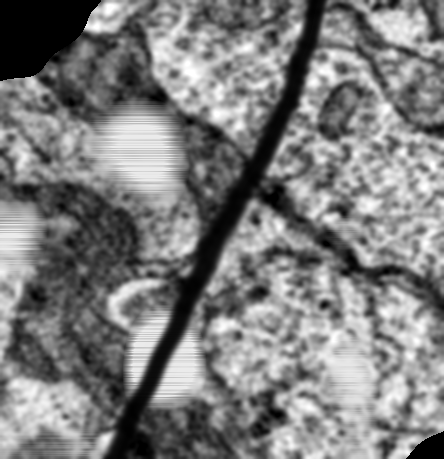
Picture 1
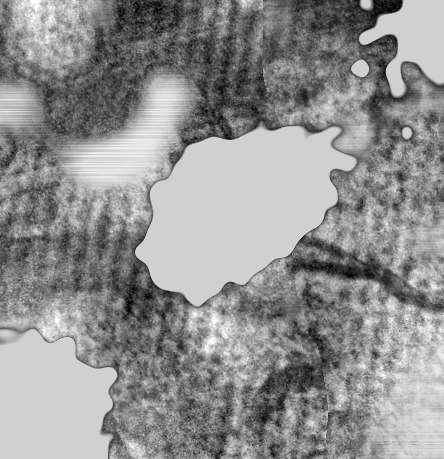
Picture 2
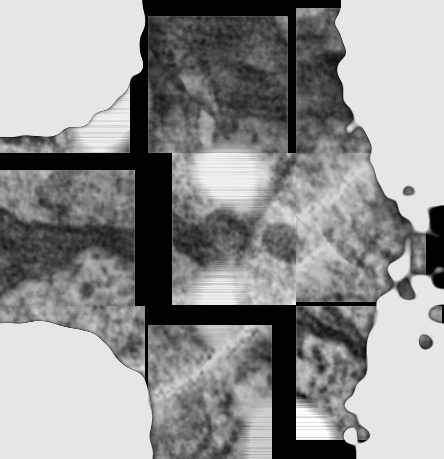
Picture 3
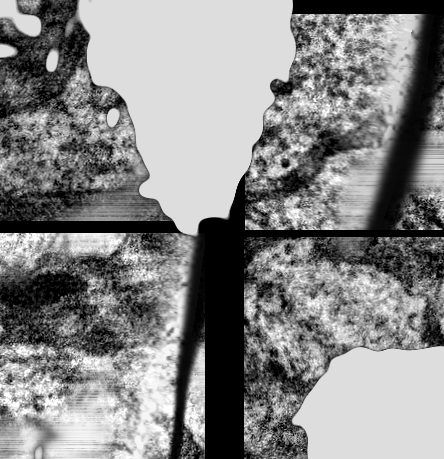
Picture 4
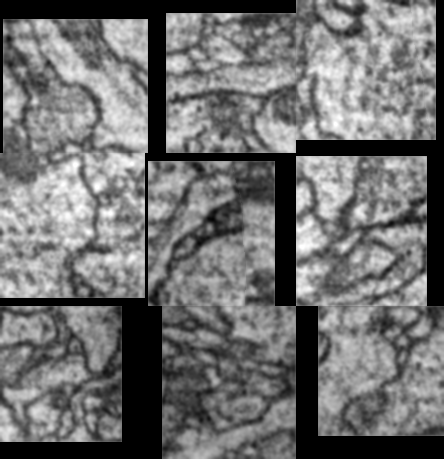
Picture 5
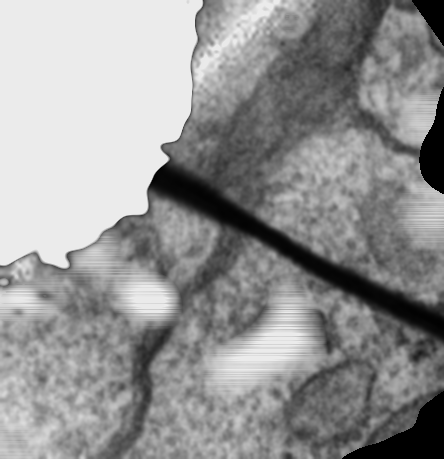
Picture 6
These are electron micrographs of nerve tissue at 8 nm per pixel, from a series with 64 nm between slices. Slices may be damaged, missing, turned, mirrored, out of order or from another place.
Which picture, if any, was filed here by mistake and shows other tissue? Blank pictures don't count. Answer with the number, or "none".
5

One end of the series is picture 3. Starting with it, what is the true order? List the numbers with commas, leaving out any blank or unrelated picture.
3, 4, 2, 6, 1

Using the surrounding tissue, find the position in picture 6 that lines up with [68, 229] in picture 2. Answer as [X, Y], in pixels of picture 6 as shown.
[235, 98]

